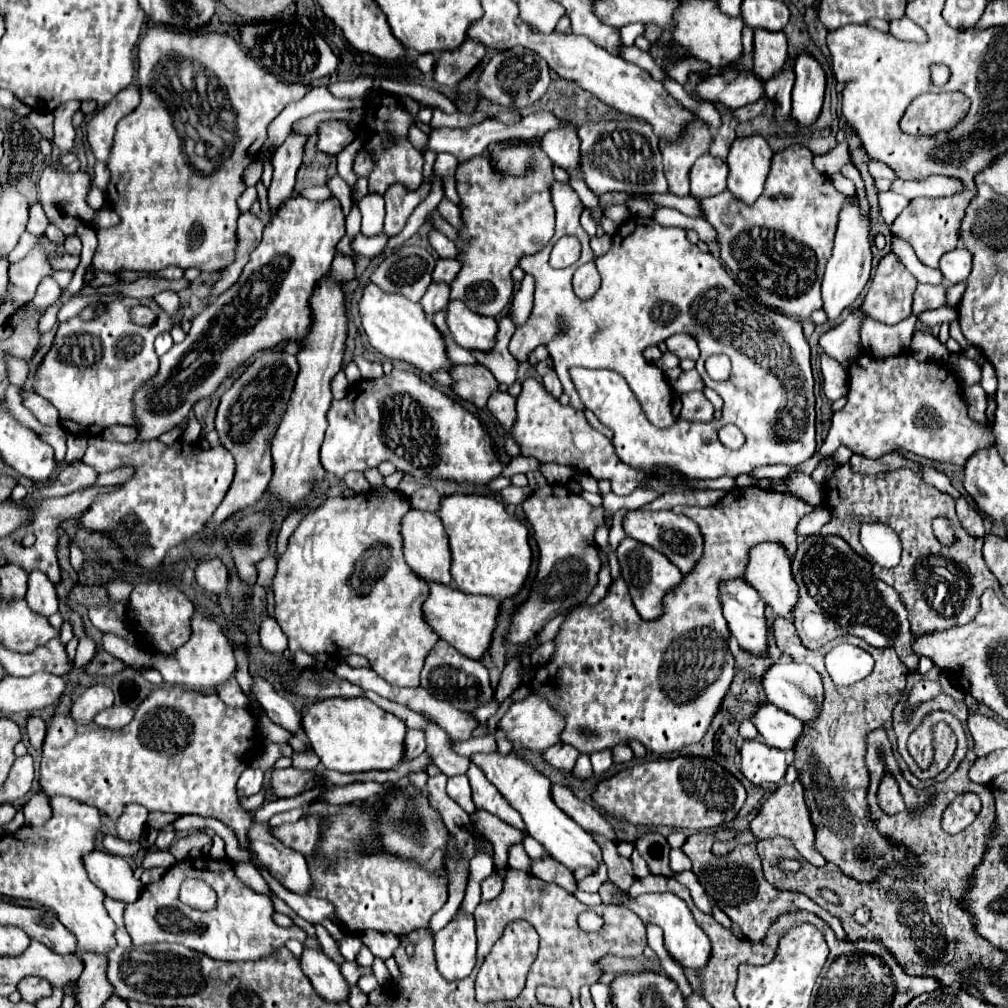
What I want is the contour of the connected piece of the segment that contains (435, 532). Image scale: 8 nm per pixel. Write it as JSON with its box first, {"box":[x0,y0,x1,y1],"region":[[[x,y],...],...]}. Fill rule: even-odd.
{"box":[400,509,452,583],"region":[[[412,509],[408,515],[404,515],[400,523],[400,535],[402,535],[402,551],[406,563],[412,567],[414,573],[428,581],[436,583],[452,583],[450,577],[450,547],[448,547],[448,535],[442,527],[442,521],[436,513]]]}

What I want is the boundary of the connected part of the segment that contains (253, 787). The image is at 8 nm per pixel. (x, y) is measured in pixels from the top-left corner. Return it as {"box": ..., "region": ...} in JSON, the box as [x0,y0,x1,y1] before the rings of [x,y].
{"box":[238,769,264,795],"region":[[[244,769],[244,773],[240,775],[238,781],[238,795],[254,795],[262,789],[262,781],[264,781],[264,773],[260,769]]]}

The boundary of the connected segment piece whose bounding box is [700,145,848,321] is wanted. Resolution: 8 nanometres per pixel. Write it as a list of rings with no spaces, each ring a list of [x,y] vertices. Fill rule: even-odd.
[[[794,145],[774,153],[771,162],[764,193],[756,203],[744,205],[730,191],[700,203],[706,221],[718,231],[720,257],[736,281],[752,289],[750,293],[768,309],[804,321],[822,307],[820,281],[832,253],[840,207],[848,197],[838,193],[828,177],[822,181],[806,147]]]

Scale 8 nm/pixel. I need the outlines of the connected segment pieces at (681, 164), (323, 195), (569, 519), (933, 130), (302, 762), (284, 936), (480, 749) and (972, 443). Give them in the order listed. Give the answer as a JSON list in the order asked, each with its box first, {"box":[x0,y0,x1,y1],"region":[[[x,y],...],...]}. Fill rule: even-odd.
[{"box":[660,121,712,197],"region":[[[698,121],[698,123],[690,125],[678,141],[660,143],[664,175],[668,179],[670,193],[674,193],[678,197],[690,195],[688,171],[694,165],[694,161],[708,151],[710,141],[712,141],[710,129],[702,121]]]},{"box":[302,187,334,201],"region":[[[310,187],[302,195],[308,197],[308,199],[316,199],[316,201],[326,201],[326,199],[332,199],[334,197],[328,187]]]},{"box":[506,485,604,645],"region":[[[546,485],[534,491],[524,501],[522,509],[528,527],[534,529],[534,539],[540,557],[530,597],[516,607],[516,611],[512,613],[510,627],[506,631],[506,641],[514,645],[524,645],[526,641],[534,639],[554,617],[586,601],[598,581],[600,571],[594,531],[604,521],[602,507],[592,507],[580,495],[560,485]]]},{"box":[900,93,968,137],"region":[[[924,93],[916,97],[900,119],[906,135],[936,137],[956,127],[968,113],[968,97],[962,93]]]},{"box":[292,751,318,771],"region":[[[306,751],[306,753],[294,753],[292,755],[292,765],[296,767],[296,769],[300,769],[300,771],[314,771],[316,769],[316,765],[318,765],[318,757],[314,755],[314,751]]]},{"box":[126,859,306,961],"region":[[[184,859],[174,863],[160,881],[150,883],[142,889],[140,899],[126,907],[126,931],[132,937],[134,945],[152,945],[152,943],[180,943],[188,949],[204,953],[212,959],[222,961],[256,961],[264,959],[270,953],[278,951],[290,939],[298,939],[304,944],[306,931],[300,927],[280,927],[274,923],[274,903],[254,893],[246,887],[234,873],[234,867],[228,859]],[[184,879],[202,879],[218,895],[218,905],[212,911],[192,909],[178,899],[178,891]]]},{"box":[452,731,498,757],"region":[[[492,731],[480,735],[480,737],[472,737],[468,741],[456,741],[452,745],[452,749],[458,753],[458,755],[464,755],[464,757],[472,757],[476,753],[496,753],[498,751],[498,745],[496,745],[496,737]]]},{"box":[796,353,992,475],"region":[[[908,353],[888,359],[860,357],[850,365],[848,403],[834,413],[828,437],[818,453],[800,463],[796,473],[812,475],[818,463],[832,457],[840,445],[864,457],[882,457],[902,449],[934,461],[964,465],[974,451],[992,443],[990,427],[984,429],[966,415],[962,391],[948,365],[916,363]]]}]

